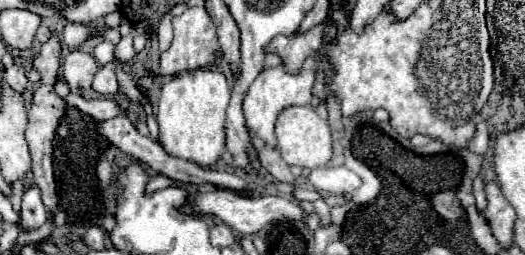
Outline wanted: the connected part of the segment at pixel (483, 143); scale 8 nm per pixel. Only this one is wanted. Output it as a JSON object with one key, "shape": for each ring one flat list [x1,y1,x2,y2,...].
{"shape":[[481,120,481,122,477,124,477,134,475,134,475,138,471,140,469,148,471,148,473,152,477,152,477,154,485,154,487,146,489,146,489,130,487,130,487,124]]}

